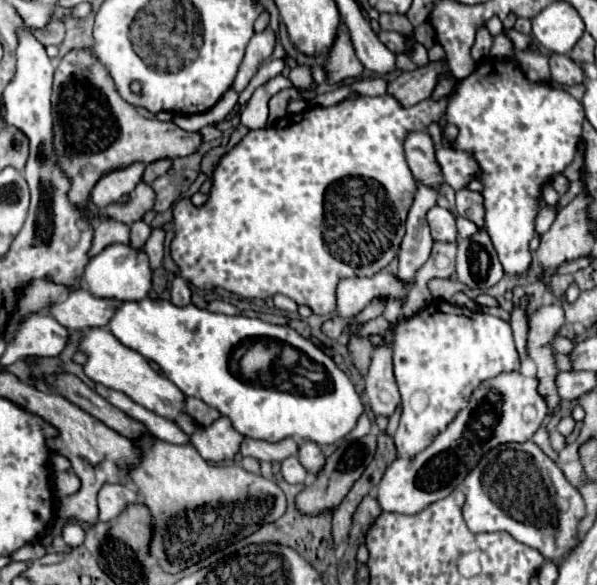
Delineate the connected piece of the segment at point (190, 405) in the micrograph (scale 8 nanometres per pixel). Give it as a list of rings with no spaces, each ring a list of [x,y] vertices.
[[[189,396],[183,402],[183,412],[189,414],[197,422],[197,426],[211,426],[221,416],[215,408],[209,408],[203,400]]]

